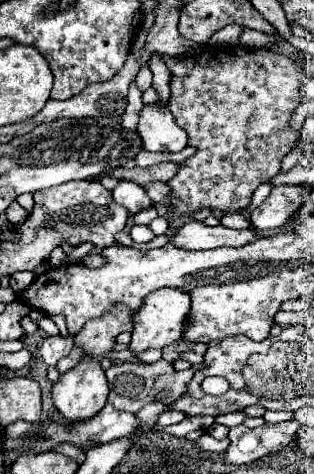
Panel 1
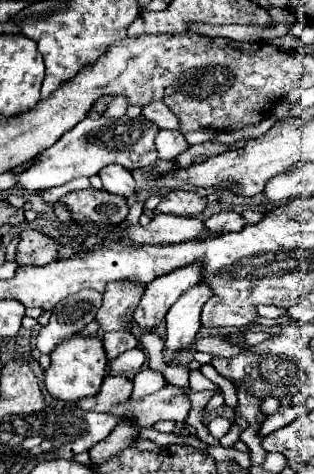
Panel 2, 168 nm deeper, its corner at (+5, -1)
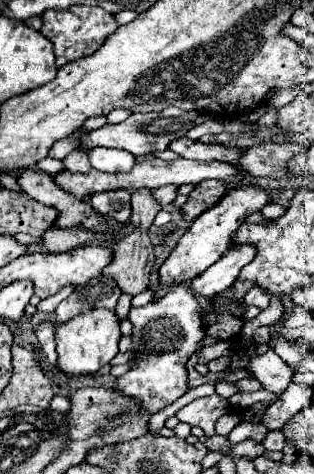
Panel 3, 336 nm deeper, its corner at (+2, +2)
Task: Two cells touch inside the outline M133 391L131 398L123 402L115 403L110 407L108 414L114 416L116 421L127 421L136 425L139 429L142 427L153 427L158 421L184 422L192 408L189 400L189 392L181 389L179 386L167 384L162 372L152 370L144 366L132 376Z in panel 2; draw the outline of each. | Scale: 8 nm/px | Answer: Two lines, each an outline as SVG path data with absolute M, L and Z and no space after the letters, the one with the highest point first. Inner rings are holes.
M144 366L132 376L133 391L132 399L142 399L157 390L164 388L167 381L164 379L162 372L152 370L150 367Z
M167 384L156 393L142 399L127 398L110 407L108 414L116 421L127 421L142 427L153 427L158 421L184 422L192 408L189 392L179 386Z

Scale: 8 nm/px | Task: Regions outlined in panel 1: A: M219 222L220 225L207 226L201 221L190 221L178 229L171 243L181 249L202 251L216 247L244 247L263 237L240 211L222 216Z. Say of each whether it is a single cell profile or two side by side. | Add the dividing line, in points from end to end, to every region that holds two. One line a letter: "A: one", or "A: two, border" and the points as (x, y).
A: two, border (220, 224), (229, 228), (251, 227)

